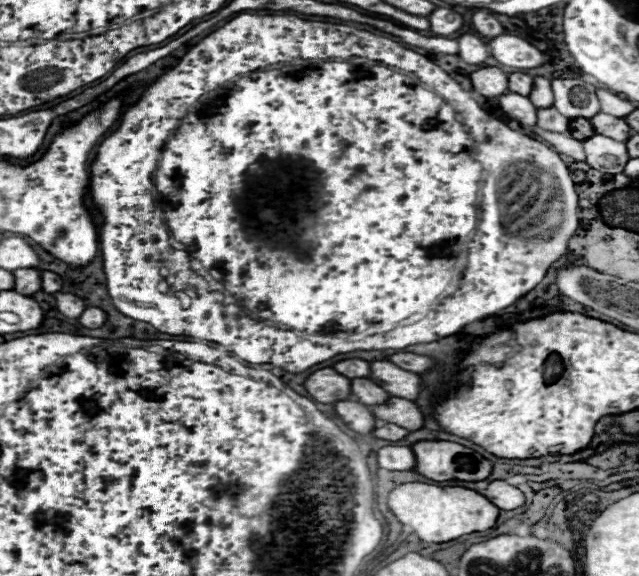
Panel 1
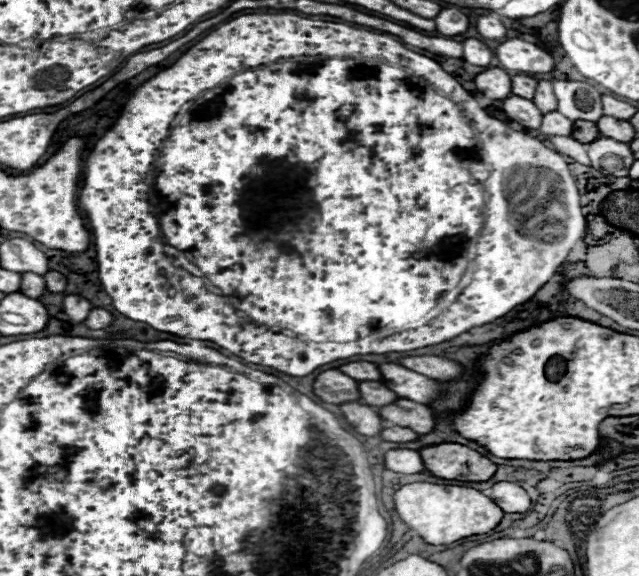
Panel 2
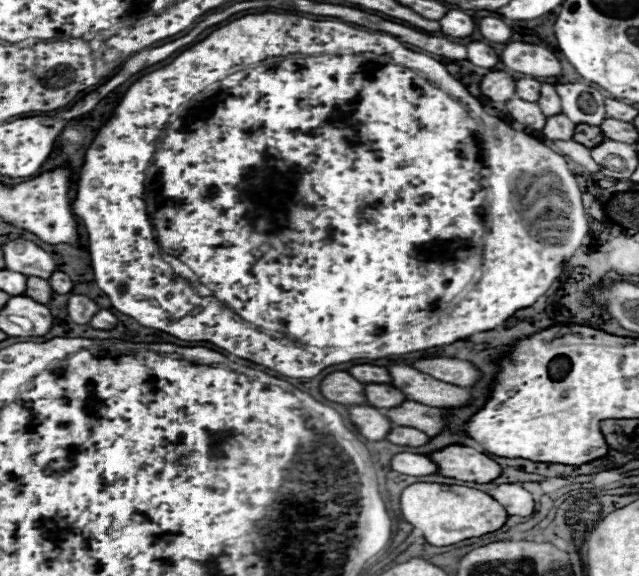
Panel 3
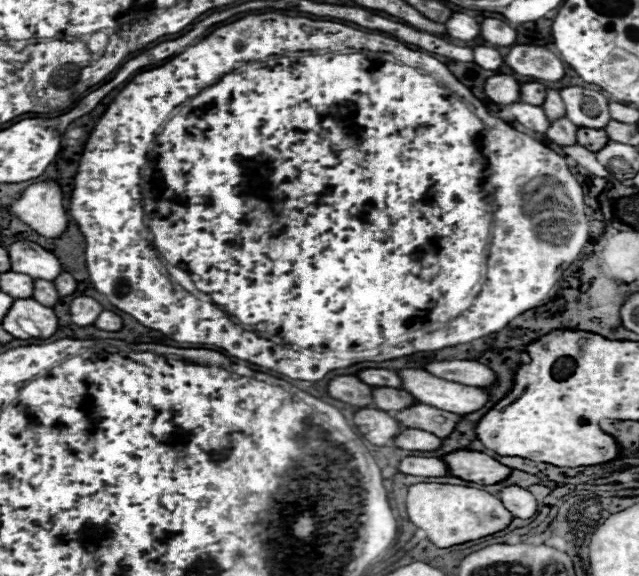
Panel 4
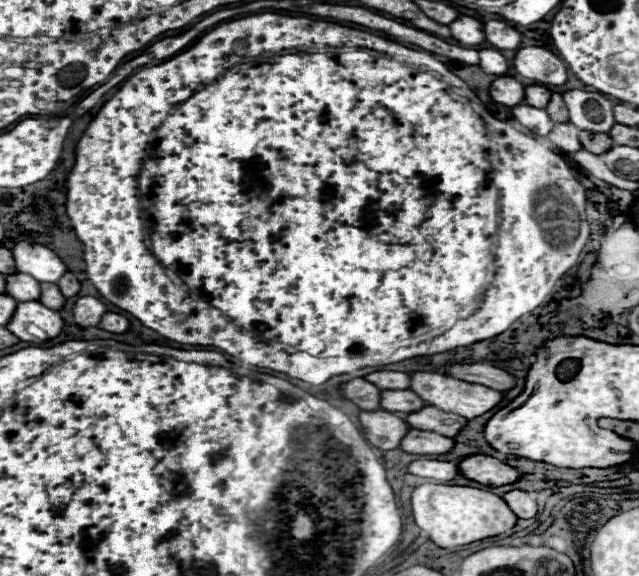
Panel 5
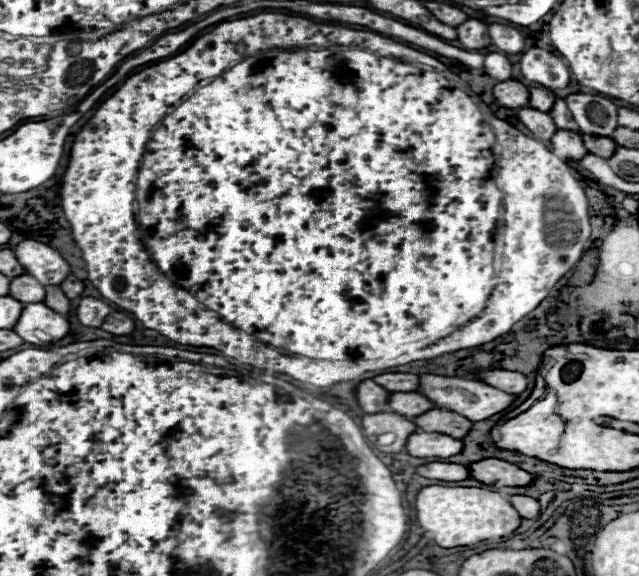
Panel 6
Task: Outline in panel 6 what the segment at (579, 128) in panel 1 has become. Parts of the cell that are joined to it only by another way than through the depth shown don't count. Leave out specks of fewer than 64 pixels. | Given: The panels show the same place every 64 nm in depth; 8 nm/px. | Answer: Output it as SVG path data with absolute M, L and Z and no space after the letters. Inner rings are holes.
M582 134L582 140L584 140L584 146L590 150L590 154L596 154L602 158L610 158L618 148L618 144L612 138L604 138L604 136Z

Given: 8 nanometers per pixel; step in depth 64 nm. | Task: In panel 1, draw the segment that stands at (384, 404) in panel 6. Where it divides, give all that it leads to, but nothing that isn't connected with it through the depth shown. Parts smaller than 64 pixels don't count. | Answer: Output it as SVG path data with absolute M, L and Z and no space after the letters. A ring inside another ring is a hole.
M324 368L310 374L306 380L306 390L314 400L322 404L334 404L338 400L352 398L352 380L336 374L332 368Z

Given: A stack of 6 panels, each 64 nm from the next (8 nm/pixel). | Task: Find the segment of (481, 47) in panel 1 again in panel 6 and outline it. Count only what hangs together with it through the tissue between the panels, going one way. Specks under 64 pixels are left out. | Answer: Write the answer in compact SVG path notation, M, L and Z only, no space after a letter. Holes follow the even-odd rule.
M486 54L484 56L484 70L488 76L496 78L498 82L512 78L512 64L502 54Z

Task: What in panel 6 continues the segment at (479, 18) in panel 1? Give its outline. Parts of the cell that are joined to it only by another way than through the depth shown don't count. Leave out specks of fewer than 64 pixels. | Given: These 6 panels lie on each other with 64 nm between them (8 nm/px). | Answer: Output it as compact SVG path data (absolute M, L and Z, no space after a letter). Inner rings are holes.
M490 24L488 26L492 44L498 46L500 50L508 52L508 54L520 54L524 50L524 36L510 26L502 26L502 24Z

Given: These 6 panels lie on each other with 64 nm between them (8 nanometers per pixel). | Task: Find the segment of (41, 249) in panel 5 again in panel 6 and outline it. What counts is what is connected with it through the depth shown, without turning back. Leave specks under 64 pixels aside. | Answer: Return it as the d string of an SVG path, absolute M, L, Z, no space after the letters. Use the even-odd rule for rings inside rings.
M24 240L14 250L18 262L34 276L42 286L60 286L70 274L68 262L62 254L42 242Z

